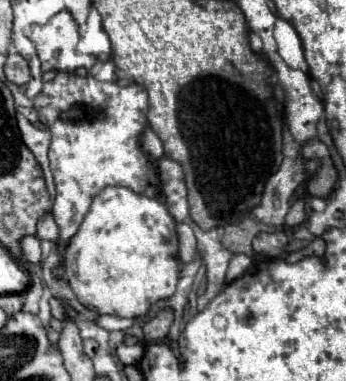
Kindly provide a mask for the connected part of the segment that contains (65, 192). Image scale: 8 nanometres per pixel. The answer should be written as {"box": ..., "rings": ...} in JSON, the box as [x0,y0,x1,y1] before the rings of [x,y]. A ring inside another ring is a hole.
{"box":[35,73,159,249],"rings":[[[57,73],[55,79],[45,83],[41,95],[35,97],[35,109],[39,113],[39,121],[53,133],[49,159],[57,195],[51,215],[59,227],[59,249],[65,249],[69,239],[77,233],[93,197],[103,187],[119,185],[129,187],[139,195],[159,195],[155,165],[141,149],[141,133],[147,127],[147,91],[141,85],[129,83],[127,87],[119,87],[115,83],[97,81],[95,89],[93,77]],[[69,111],[73,111],[71,117]],[[125,123],[127,133],[123,133]],[[115,129],[121,129],[121,133],[115,133]]]}

